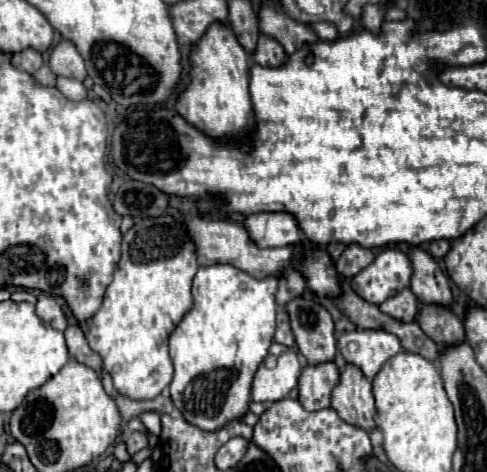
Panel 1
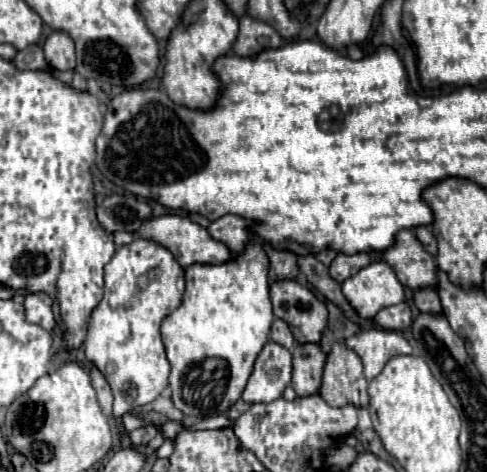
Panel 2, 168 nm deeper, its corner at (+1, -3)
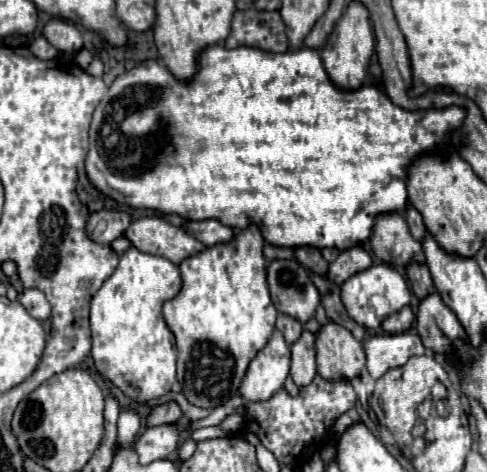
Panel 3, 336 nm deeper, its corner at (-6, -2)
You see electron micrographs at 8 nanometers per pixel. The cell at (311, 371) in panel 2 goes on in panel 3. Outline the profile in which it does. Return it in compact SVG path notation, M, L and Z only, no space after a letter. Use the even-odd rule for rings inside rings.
M308 330L302 332L300 340L290 346L292 362L290 362L290 376L296 386L308 386L316 376L316 336Z

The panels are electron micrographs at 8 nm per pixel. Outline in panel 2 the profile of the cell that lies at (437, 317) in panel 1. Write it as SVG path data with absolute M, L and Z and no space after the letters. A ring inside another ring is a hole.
M421 287L413 295L413 303L421 313L441 313L439 295L433 287Z

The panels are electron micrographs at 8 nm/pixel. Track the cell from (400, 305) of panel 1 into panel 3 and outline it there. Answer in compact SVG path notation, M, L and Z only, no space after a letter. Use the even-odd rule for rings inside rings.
M404 306L400 312L394 312L382 320L382 330L388 334L400 334L412 330L414 312L410 306Z

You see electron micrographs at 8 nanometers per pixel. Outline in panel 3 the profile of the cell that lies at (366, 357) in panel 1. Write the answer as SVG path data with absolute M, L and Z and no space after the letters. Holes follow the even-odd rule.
M376 334L364 342L366 368L374 380L378 380L386 370L398 368L408 362L410 356L424 354L424 346L418 334Z

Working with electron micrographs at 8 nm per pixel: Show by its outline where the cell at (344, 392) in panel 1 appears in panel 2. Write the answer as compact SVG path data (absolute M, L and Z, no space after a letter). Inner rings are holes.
M343 343L331 345L321 375L319 395L333 407L345 403L365 407L369 403L363 363L359 355Z

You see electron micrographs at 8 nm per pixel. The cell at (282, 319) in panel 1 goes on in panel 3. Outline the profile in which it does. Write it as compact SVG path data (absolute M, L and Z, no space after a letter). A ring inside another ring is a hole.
M278 314L276 328L284 334L284 338L286 338L288 346L290 346L290 344L294 344L294 342L300 338L302 330L304 330L304 328L302 328L302 324L300 324L296 318L292 318L292 316L284 316L284 314Z

